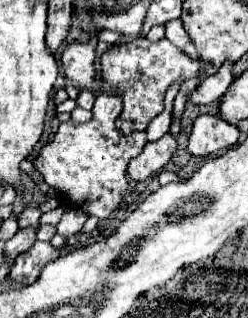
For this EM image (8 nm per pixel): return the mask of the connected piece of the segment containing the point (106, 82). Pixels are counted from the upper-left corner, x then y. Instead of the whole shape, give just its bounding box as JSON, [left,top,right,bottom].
[100,36,200,136]

